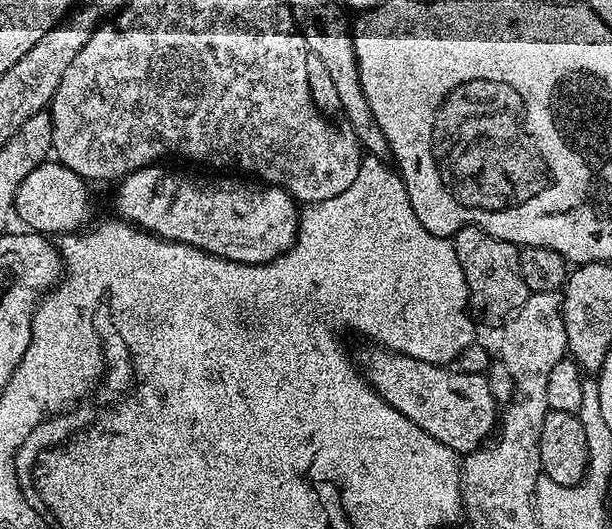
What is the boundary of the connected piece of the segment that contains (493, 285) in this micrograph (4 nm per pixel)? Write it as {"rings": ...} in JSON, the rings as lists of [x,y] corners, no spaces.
{"rings":[[[462,226],[452,236],[452,241],[456,260],[460,260],[460,268],[464,268],[464,280],[468,284],[469,313],[479,323],[482,321],[486,326],[501,327],[522,307],[528,293],[524,276],[520,276],[519,247],[484,232],[479,226]]]}

